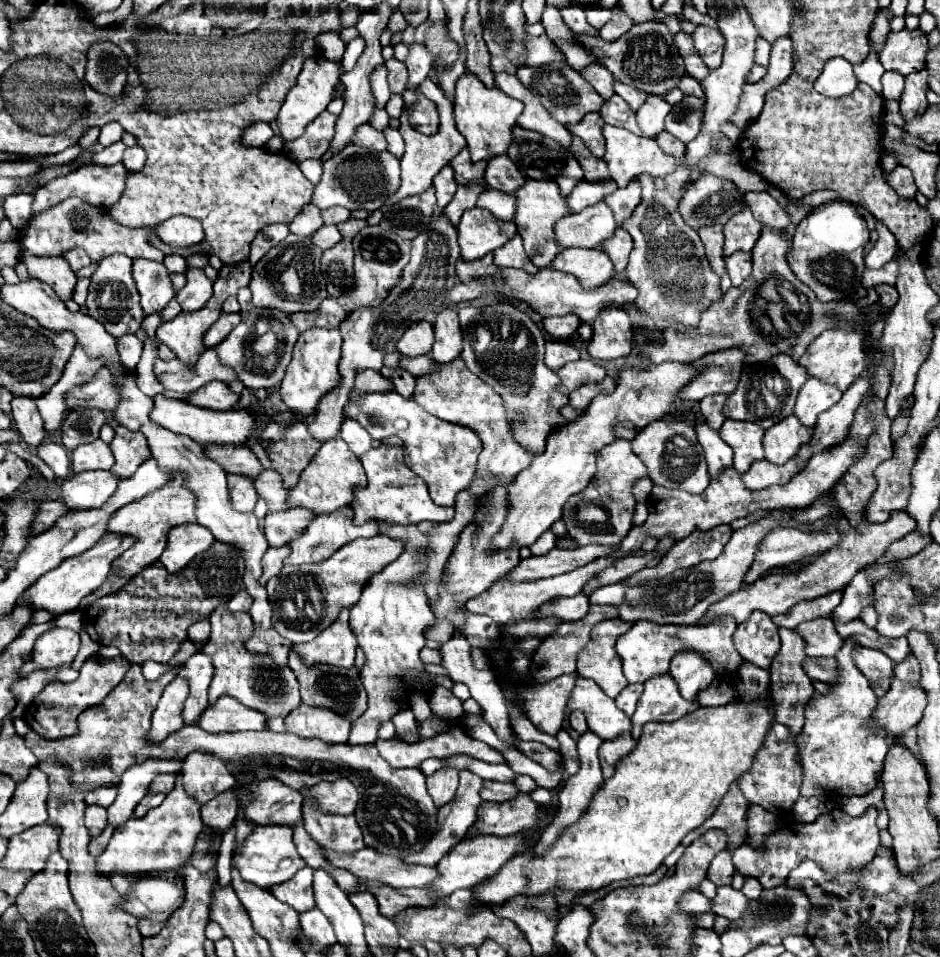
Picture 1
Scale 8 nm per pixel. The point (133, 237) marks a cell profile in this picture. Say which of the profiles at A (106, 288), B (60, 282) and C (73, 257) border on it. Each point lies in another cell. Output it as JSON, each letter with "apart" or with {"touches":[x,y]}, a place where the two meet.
{"A":{"touches":[114,253]},"B":{"touches":[40,255]},"C":{"touches":[83,249]}}

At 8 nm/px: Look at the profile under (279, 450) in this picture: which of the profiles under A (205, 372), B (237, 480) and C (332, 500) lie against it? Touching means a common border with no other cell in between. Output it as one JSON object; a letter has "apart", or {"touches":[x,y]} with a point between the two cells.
{"A":"apart","B":"apart","C":{"touches":[306,465]}}

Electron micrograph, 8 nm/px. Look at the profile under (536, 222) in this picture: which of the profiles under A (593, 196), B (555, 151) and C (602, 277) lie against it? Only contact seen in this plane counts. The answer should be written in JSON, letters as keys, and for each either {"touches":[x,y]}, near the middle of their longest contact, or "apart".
{"A":{"touches":[567,205]},"B":{"touches":[549,179]},"C":{"touches":[555,257]}}

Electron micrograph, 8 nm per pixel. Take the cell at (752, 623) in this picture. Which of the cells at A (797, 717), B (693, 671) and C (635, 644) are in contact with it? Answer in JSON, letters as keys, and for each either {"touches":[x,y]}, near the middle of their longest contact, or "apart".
{"A":{"touches":[777,650]},"B":"apart","C":{"touches":[735,646]}}

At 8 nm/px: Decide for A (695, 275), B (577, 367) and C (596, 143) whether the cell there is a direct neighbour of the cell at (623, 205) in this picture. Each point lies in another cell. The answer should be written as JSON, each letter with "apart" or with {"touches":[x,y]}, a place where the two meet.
{"A":{"touches":[637,204]},"B":"apart","C":"apart"}

